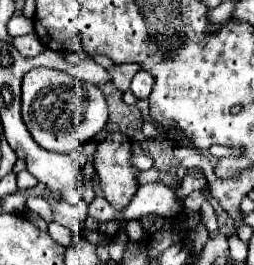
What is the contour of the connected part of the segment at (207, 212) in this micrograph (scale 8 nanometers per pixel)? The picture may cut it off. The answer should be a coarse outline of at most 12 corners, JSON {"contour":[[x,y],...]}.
{"contour":[[208,200],[199,213],[202,224],[213,231],[218,228],[217,214]]}

